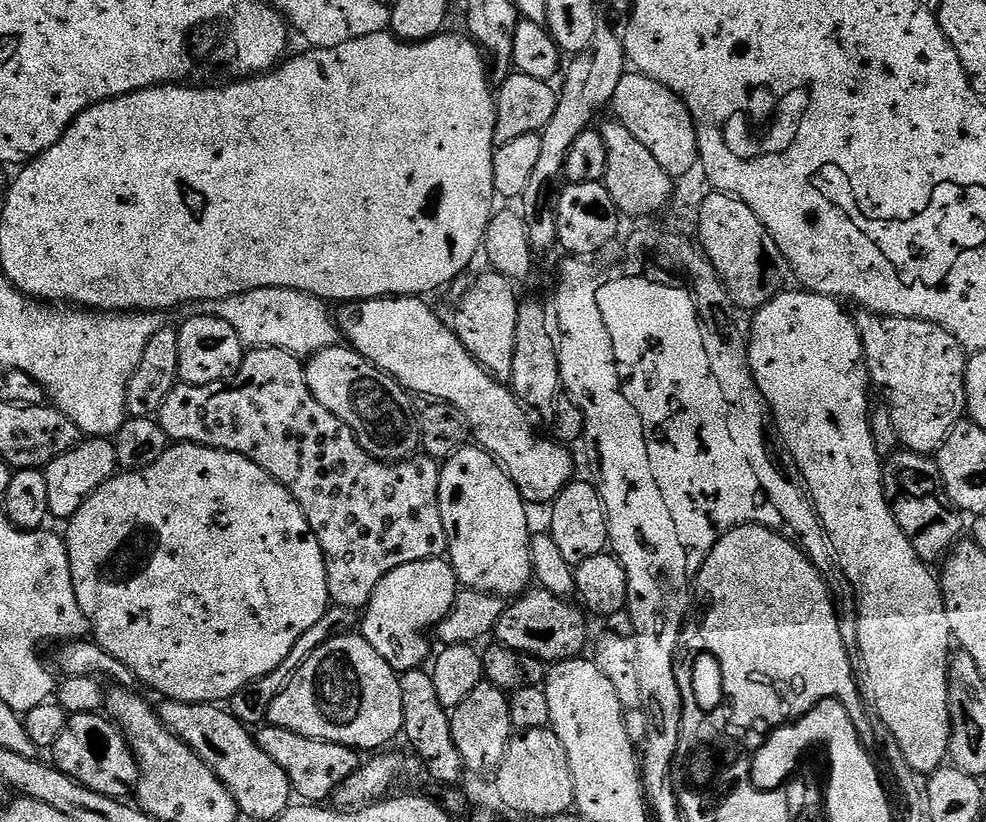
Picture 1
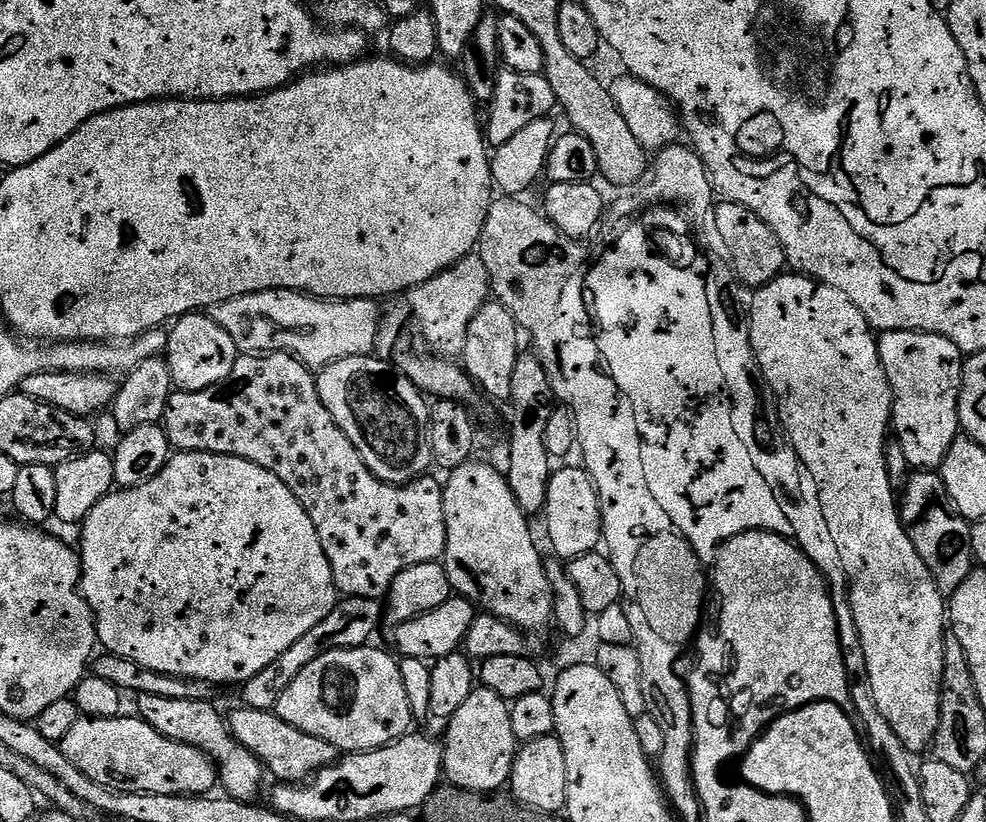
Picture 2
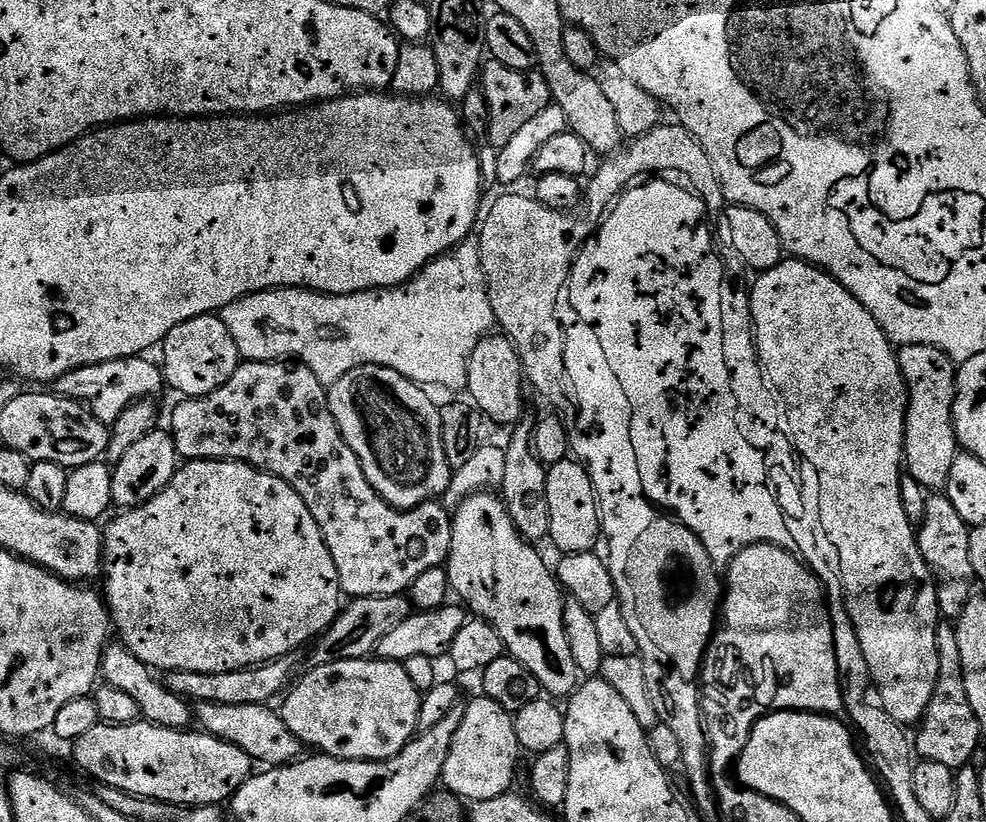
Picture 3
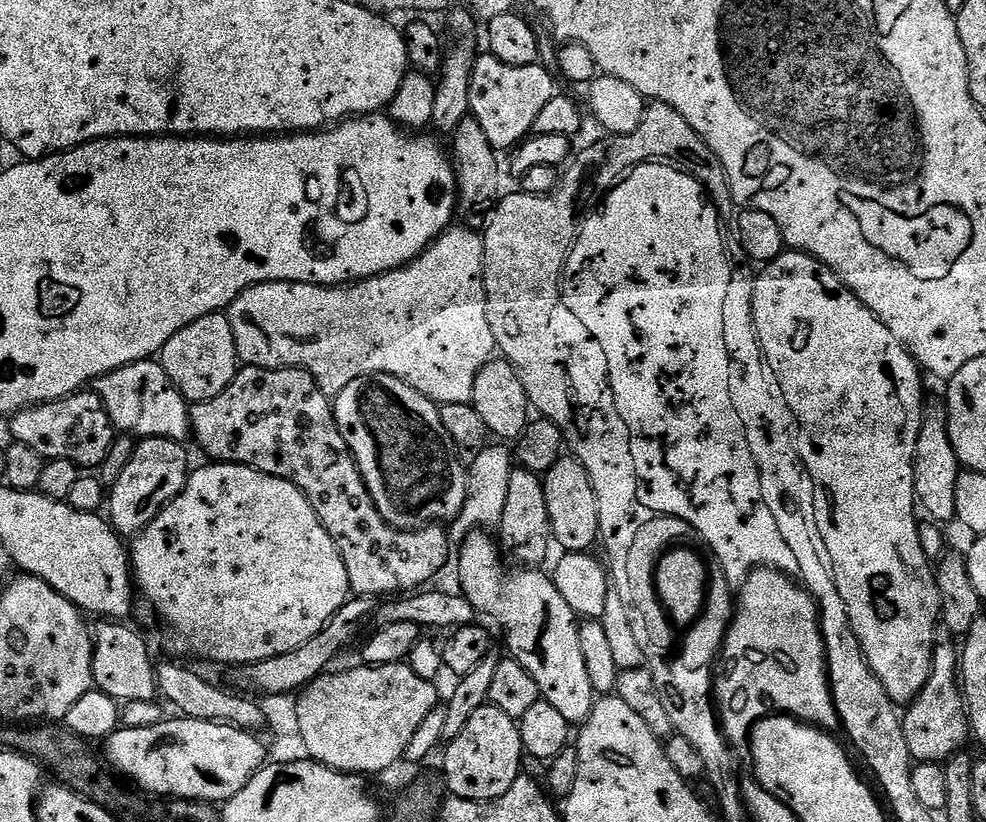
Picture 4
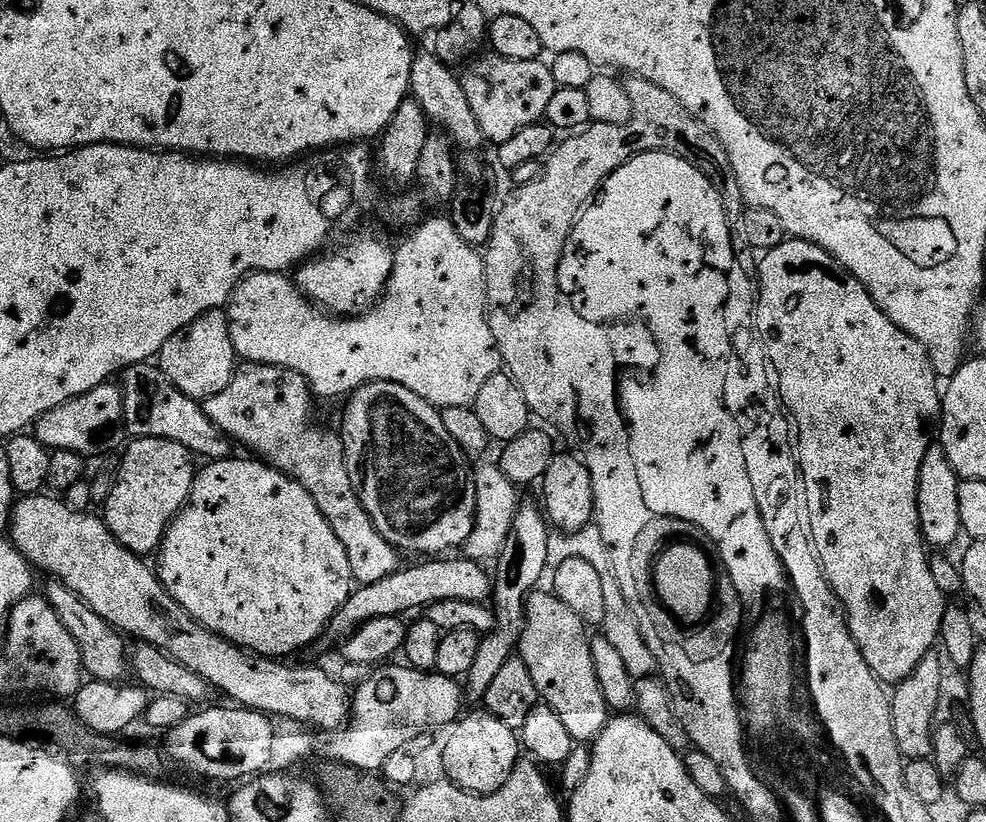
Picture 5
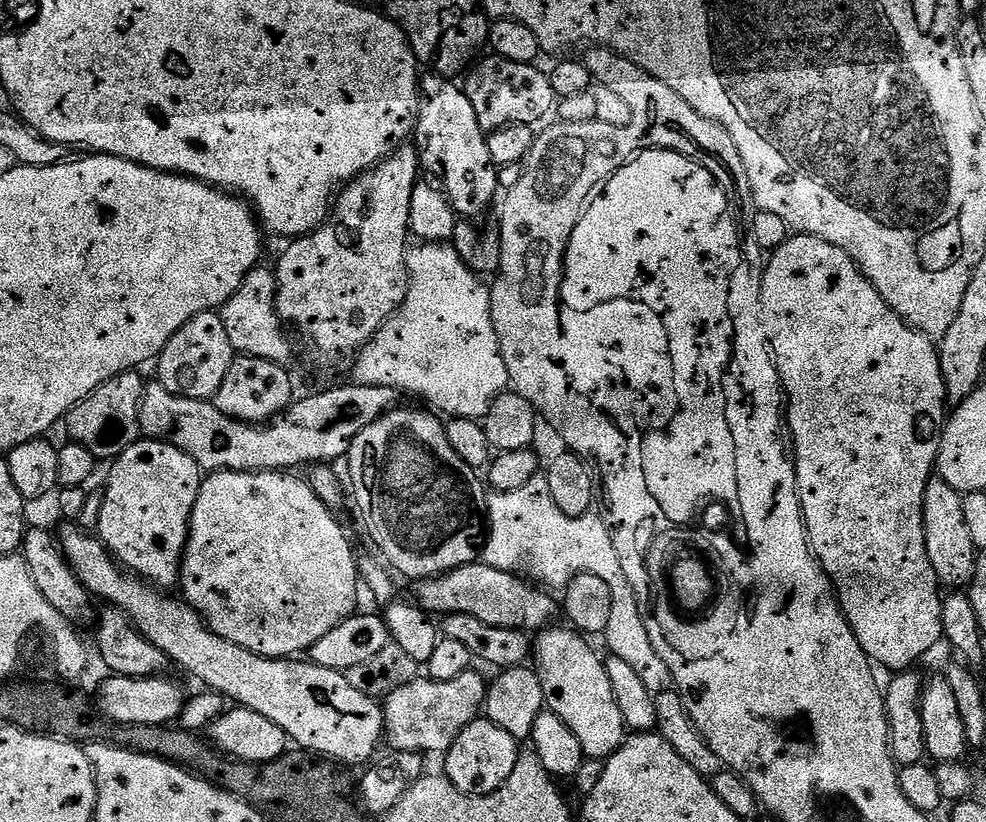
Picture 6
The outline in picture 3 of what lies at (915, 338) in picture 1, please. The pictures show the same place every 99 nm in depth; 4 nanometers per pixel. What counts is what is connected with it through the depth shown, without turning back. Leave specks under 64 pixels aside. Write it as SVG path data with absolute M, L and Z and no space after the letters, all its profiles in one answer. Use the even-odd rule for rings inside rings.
M906 344L899 349L900 369L908 387L908 409L906 410L906 430L904 431L904 463L907 475L914 478L926 490L947 489L950 469L958 455L956 431L954 430L954 398L956 397L957 361L950 359L942 350L934 346Z

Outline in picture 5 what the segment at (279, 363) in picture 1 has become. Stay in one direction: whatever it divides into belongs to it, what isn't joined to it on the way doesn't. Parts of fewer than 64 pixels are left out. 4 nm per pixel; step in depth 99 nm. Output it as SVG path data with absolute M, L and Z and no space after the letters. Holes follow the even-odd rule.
M249 364L237 367L236 375L233 376L230 386L226 386L226 390L214 394L209 400L203 401L202 407L204 413L210 418L210 422L214 422L214 426L218 426L218 430L222 430L228 435L229 440L240 444L244 448L249 448L253 457L259 458L270 468L277 468L284 476L289 476L294 482L298 482L298 486L302 486L310 494L310 498L314 498L314 502L318 506L318 510L322 510L322 514L330 522L330 526L334 530L334 534L338 534L338 542L342 542L342 546L346 550L346 558L350 558L350 570L352 571L353 581L357 585L363 586L373 584L374 582L382 582L382 578L390 578L390 574L394 574L402 567L401 553L396 551L394 546L390 546L386 542L386 538L382 538L382 534L378 534L378 530L374 526L374 522L370 518L370 514L366 514L366 510L362 506L362 502L358 498L358 494L354 490L354 482L350 482L350 470L346 466L346 458L344 457L344 442L339 435L336 436L328 428L316 424L316 416L312 413L312 400L314 401L314 393L306 382L306 378L302 374L298 374L289 368L279 368L278 366L270 366L269 364Z

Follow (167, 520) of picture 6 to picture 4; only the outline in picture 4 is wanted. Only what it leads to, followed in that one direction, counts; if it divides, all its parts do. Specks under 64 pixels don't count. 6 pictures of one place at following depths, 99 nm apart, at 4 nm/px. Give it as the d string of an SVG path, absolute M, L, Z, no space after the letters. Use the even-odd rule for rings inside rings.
M141 439L132 452L126 470L118 474L118 482L110 486L106 496L106 516L117 533L124 538L135 537L167 506L186 486L190 475L188 452L178 440Z

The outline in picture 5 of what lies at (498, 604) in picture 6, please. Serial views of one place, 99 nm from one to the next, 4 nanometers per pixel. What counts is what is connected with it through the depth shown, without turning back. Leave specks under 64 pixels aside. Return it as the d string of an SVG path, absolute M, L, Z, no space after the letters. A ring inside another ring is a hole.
M428 558L423 562L412 562L412 565L402 566L399 571L390 574L390 578L382 578L382 582L374 582L357 587L352 593L352 597L346 601L342 607L334 614L334 618L329 622L328 627L324 629L322 644L332 648L343 645L344 641L349 640L351 636L362 626L366 626L366 622L374 622L374 618L394 618L395 616L407 617L407 612L416 612L427 610L433 604L440 602L472 602L474 604L483 604L491 601L494 593L494 580L483 563L467 558L459 558L460 560L448 560L452 558Z

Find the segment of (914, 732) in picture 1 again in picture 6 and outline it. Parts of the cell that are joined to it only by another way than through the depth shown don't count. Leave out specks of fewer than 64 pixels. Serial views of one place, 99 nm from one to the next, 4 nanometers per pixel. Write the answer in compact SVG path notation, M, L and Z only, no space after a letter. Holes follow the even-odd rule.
M792 234L786 243L778 246L762 268L760 281L760 314L766 329L774 367L780 376L786 397L786 428L792 431L790 448L796 465L796 488L800 491L800 509L804 511L804 525L808 527L808 543L824 573L832 579L833 589L840 601L840 609L848 625L858 638L858 646L873 665L891 670L908 670L935 646L944 640L942 626L942 585L936 579L934 566L926 554L924 537L924 495L928 481L933 479L936 455L940 453L940 436L946 423L946 386L940 369L940 354L933 337L912 328L874 290L874 286L860 273L852 256L838 246L817 236Z

